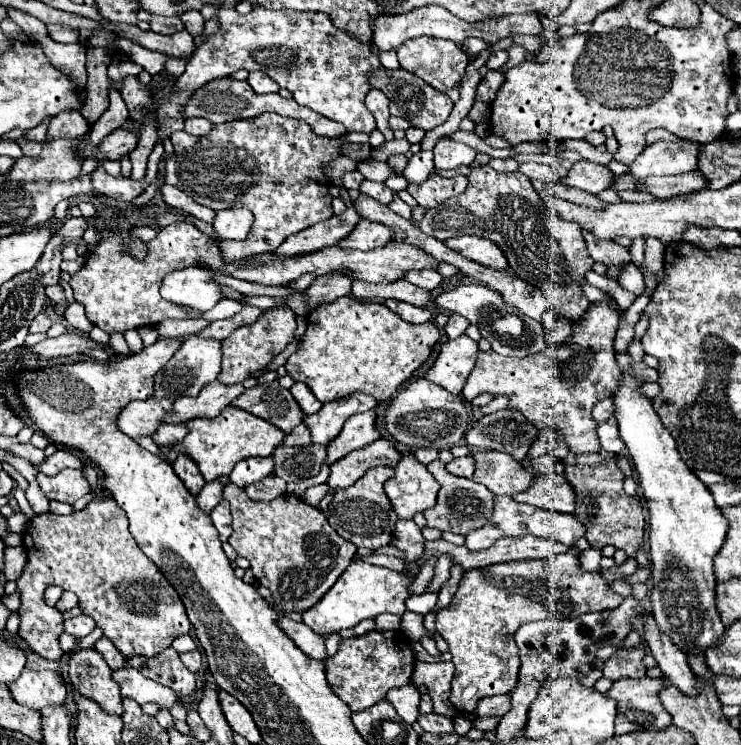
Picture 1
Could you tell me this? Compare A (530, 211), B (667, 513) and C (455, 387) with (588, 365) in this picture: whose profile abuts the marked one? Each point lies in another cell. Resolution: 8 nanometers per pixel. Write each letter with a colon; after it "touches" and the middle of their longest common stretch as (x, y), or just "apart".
A: touches (584, 314)
B: touches (618, 372)
C: touches (470, 372)

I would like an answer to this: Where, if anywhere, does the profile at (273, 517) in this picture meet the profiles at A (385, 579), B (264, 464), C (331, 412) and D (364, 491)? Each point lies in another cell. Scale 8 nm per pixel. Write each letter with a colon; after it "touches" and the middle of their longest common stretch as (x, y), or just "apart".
A: touches (325, 591)
B: touches (237, 486)
C: apart
D: touches (337, 532)

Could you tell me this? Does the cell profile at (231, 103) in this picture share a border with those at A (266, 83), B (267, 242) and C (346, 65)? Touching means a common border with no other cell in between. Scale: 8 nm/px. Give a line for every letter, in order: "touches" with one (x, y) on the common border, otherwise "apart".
A: touches (258, 92)
B: touches (283, 116)
C: touches (320, 113)

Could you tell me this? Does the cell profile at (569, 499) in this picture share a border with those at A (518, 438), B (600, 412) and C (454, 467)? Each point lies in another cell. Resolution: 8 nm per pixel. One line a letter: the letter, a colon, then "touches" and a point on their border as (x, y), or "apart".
A: apart
B: apart
C: apart

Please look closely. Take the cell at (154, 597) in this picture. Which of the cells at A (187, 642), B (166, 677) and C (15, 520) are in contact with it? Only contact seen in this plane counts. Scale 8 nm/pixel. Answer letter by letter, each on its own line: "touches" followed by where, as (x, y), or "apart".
A: touches (178, 636)
B: touches (148, 656)
C: touches (25, 528)

